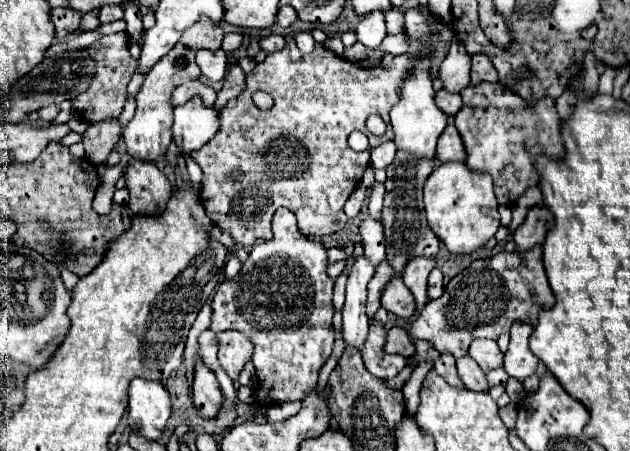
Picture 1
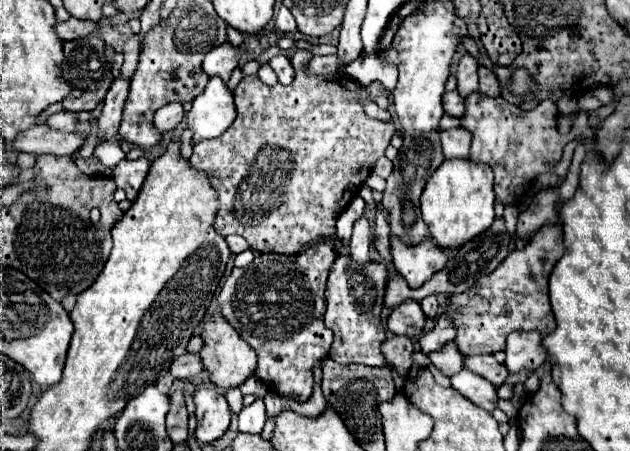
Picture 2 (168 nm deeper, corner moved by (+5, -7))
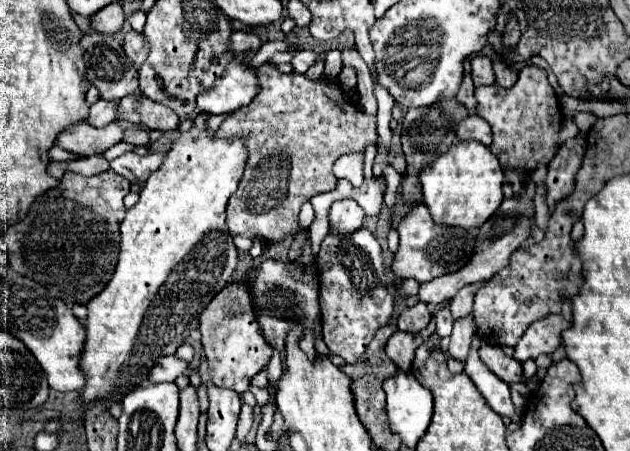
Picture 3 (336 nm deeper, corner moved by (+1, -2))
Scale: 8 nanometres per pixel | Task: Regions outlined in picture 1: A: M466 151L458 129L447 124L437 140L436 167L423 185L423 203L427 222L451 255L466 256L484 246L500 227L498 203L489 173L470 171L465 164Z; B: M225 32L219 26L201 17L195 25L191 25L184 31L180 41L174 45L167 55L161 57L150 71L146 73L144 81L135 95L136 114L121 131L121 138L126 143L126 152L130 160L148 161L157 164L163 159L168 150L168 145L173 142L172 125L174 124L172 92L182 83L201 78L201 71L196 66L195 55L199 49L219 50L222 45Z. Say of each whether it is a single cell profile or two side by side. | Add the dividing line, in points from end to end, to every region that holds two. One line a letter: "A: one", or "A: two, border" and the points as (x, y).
A: two, border (464, 162), (449, 161), (436, 163)
B: one

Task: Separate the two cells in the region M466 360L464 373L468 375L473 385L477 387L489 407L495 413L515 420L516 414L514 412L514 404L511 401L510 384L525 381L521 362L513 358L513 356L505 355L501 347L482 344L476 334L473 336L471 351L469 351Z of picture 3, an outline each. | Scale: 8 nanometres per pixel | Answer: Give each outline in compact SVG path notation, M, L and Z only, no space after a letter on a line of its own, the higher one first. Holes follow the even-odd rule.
M474 334L472 339L471 351L467 356L464 373L471 379L473 385L477 387L485 402L489 407L501 416L507 416L512 420L516 419L514 404L510 396L510 384L505 383L492 373L492 371L483 364L478 354L478 348L481 348L482 342Z
M482 344L481 348L478 348L478 354L483 364L505 383L525 381L521 362L513 356L505 355L501 347Z

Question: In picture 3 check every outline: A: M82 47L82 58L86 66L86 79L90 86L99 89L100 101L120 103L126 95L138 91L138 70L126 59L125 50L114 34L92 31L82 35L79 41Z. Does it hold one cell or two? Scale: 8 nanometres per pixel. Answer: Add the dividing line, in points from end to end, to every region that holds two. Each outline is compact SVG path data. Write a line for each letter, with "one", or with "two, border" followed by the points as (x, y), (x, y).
A: one

